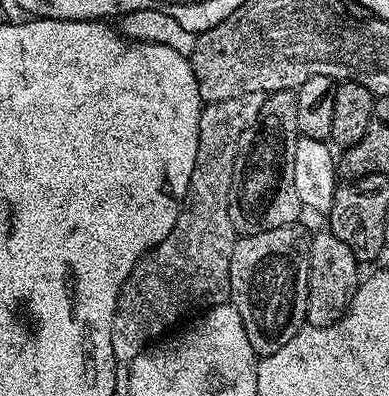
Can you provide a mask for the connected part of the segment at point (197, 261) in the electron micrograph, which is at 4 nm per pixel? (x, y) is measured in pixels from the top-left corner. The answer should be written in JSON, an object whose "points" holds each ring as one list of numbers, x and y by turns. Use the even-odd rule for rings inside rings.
{"points":[[256,92,202,107,195,170,179,218,171,234,145,253,121,283,113,315,114,361,132,362,151,342,180,325,184,316,192,317,229,300,231,254,239,239,229,209,231,182,237,171,237,145,241,143,242,132,257,121,264,101,265,96]]}

